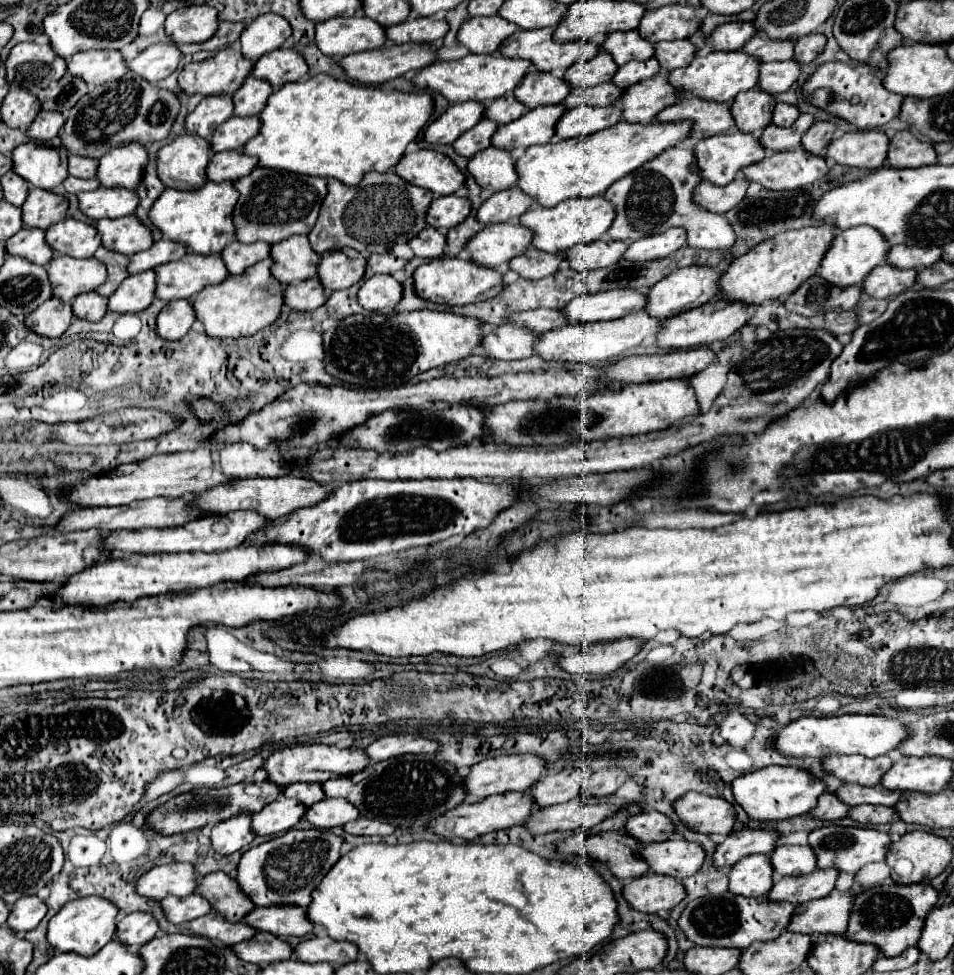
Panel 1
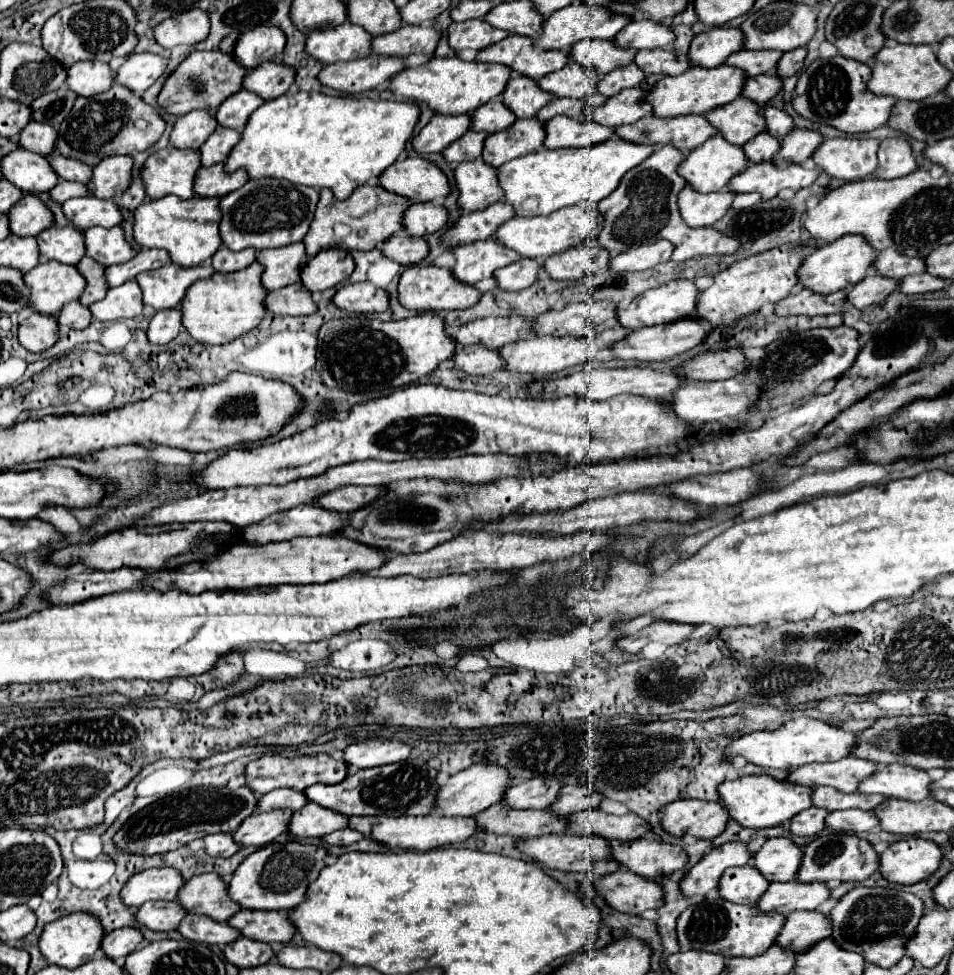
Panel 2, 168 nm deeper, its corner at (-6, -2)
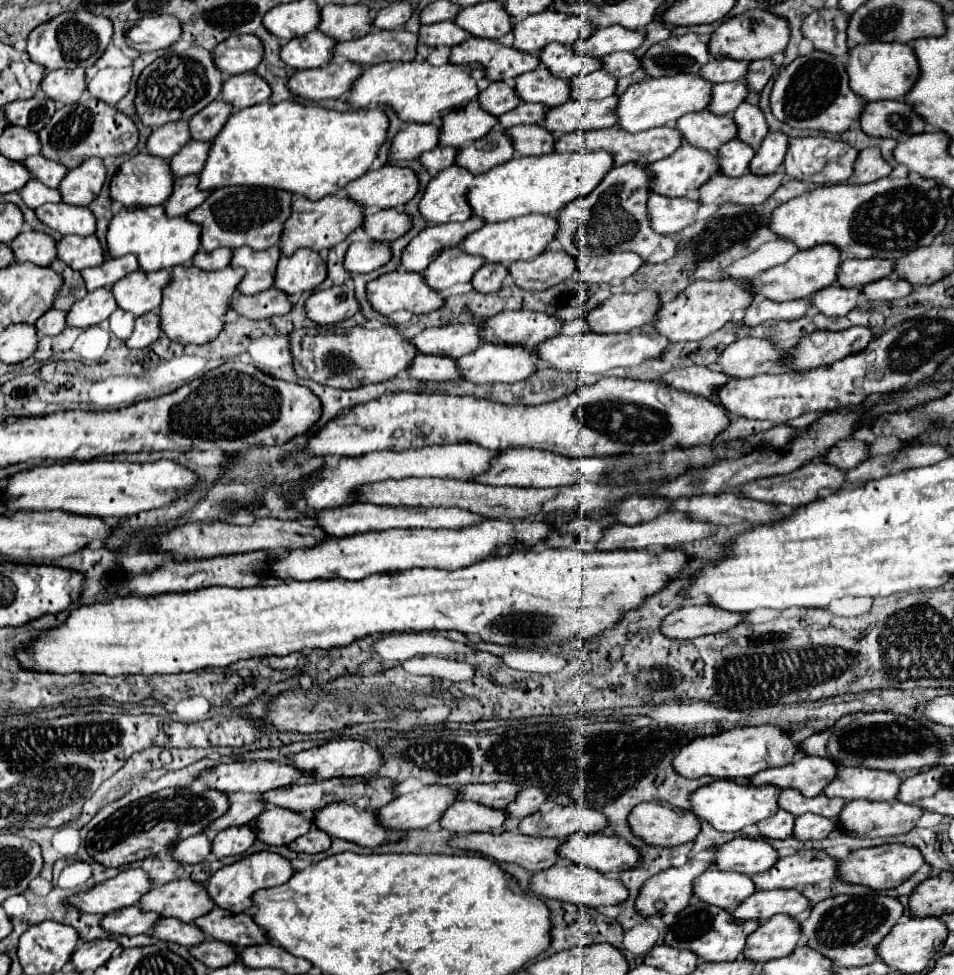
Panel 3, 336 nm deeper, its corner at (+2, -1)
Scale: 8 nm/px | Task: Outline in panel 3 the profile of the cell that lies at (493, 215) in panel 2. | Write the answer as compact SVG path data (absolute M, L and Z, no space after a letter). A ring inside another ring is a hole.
M468 218L468 222L456 222L456 224L444 224L444 226L426 226L420 234L412 238L412 242L402 250L400 266L408 272L422 272L426 270L428 262L436 258L446 248L456 246L464 234L470 234L476 230L476 226L482 226L480 218Z

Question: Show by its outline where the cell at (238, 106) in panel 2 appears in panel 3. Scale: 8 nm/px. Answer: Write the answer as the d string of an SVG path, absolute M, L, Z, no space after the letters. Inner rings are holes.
M224 100L212 102L212 106L200 110L190 118L188 122L190 138L200 142L210 142L220 132L220 126L224 126L230 112L232 112L232 106L228 106Z

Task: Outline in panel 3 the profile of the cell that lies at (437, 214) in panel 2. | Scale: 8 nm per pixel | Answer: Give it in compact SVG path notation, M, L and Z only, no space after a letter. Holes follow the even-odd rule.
M398 208L378 210L364 216L362 230L376 242L392 242L410 230L410 218Z

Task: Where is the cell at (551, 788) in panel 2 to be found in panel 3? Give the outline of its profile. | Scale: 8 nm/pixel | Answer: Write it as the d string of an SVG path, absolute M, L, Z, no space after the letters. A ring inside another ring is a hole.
M510 782L466 784L458 788L458 798L502 810L504 806L508 806L508 802L512 802L512 796L516 796L518 792L520 792L520 786L512 786Z

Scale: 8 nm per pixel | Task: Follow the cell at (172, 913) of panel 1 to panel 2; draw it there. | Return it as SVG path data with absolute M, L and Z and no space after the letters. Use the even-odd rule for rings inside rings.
M148 901L138 909L136 921L154 931L170 931L178 929L186 915L188 911L178 901Z

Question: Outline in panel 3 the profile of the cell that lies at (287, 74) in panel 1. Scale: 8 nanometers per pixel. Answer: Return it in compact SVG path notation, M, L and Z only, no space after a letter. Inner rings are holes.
M252 72L230 76L222 84L222 100L238 110L260 104L268 100L268 96L270 96L268 84L262 78L256 78L256 74Z

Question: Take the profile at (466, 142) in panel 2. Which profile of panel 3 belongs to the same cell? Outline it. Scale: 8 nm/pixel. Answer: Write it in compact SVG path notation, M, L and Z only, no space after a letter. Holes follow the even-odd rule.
M434 148L430 152L424 152L418 160L420 164L430 172L430 176L434 176L440 170L446 170L454 164L456 158L456 148Z

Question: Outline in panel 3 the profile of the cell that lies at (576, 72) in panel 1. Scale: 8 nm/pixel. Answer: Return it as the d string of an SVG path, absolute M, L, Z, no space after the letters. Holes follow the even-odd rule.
M544 66L520 74L520 78L514 80L514 90L522 102L538 102L548 108L564 104L568 100L568 82L552 78L552 74L544 70Z

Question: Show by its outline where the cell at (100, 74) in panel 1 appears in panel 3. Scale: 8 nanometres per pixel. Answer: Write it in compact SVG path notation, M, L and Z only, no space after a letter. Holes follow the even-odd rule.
M62 68L62 70L48 72L44 74L40 88L54 102L60 102L60 104L78 102L86 90L84 68L74 68L74 70Z

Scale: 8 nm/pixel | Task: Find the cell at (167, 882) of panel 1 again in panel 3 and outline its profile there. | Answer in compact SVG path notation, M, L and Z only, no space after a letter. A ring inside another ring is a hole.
M130 868L118 876L96 884L90 890L82 890L68 898L68 906L88 914L108 914L132 904L150 890L148 874L140 868Z

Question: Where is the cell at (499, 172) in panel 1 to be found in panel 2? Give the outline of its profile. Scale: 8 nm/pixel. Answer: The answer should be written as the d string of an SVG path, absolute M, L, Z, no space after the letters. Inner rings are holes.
M484 159L460 163L454 177L460 189L458 203L468 213L484 209L504 197L504 191L496 179L496 167L484 163Z

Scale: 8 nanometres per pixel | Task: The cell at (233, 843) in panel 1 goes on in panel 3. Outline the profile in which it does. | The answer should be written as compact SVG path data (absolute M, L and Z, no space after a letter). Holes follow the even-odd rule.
M196 834L192 838L180 840L170 848L170 856L180 864L198 864L208 858L212 842L206 834Z

